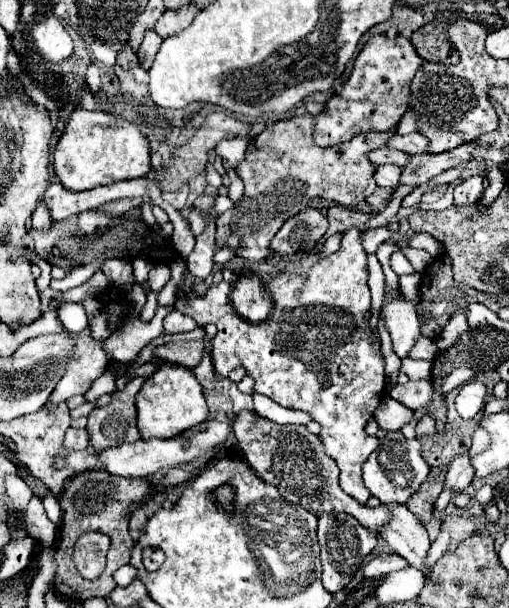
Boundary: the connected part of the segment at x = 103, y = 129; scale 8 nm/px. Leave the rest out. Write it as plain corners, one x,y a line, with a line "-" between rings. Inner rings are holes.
75,109
55,145
53,173
67,191
89,191
99,185
145,177
151,171
149,159
149,141
133,123
101,111

